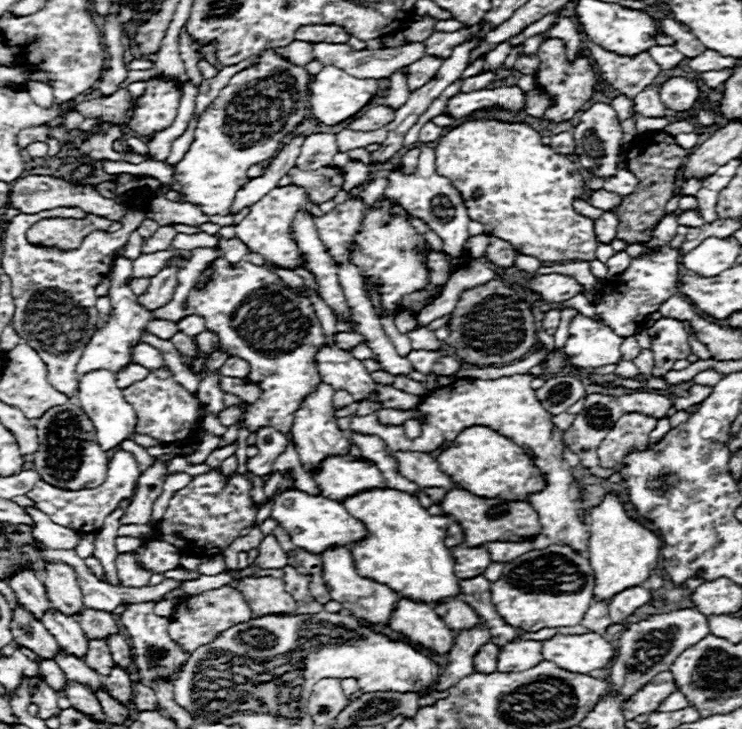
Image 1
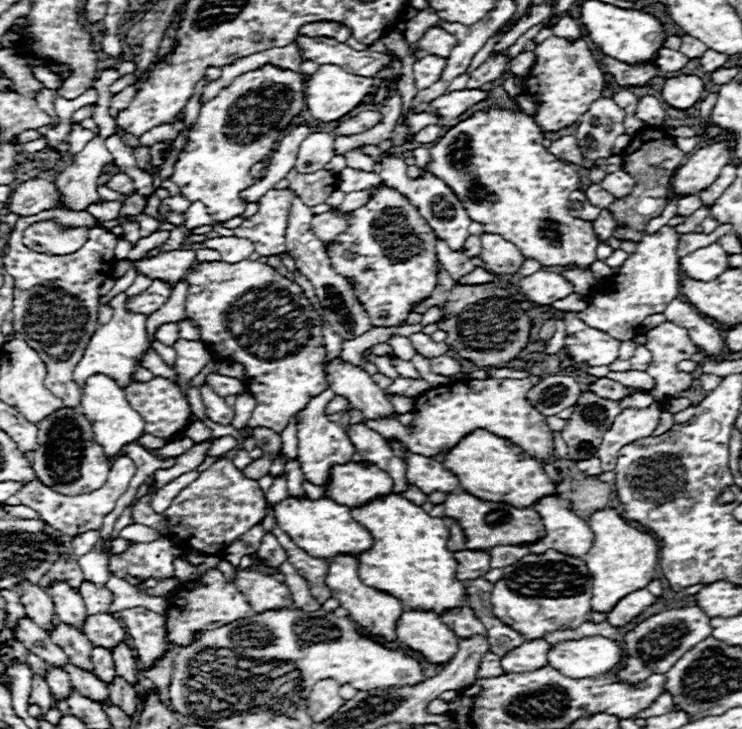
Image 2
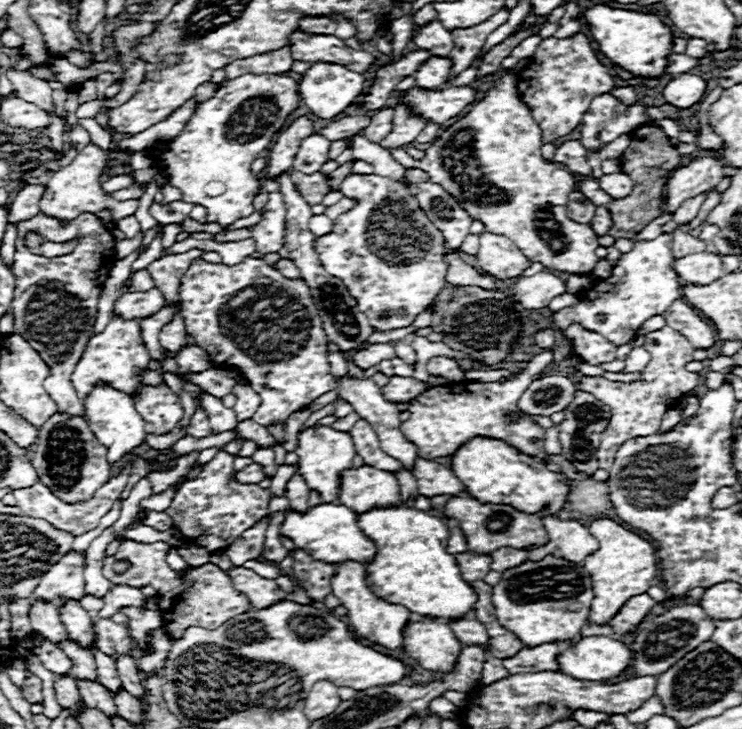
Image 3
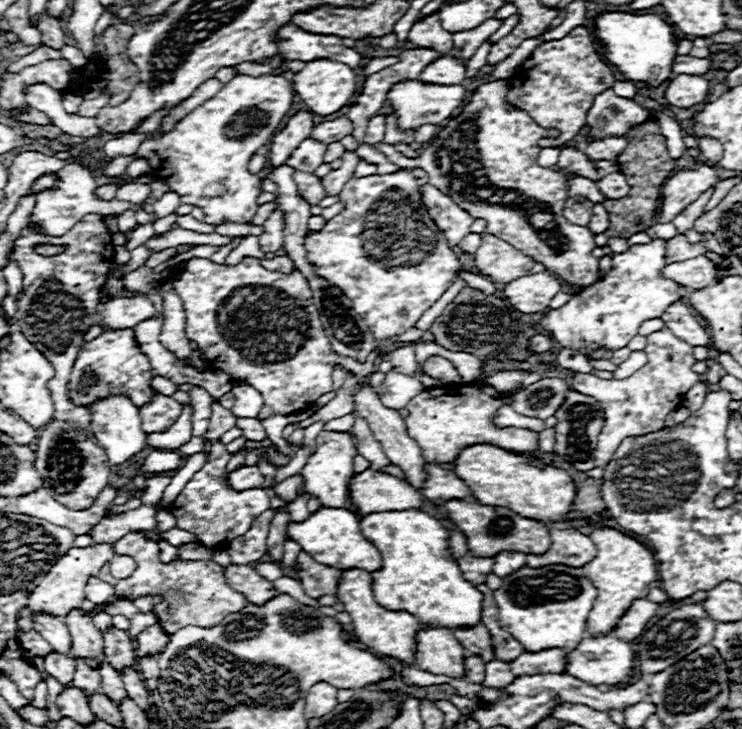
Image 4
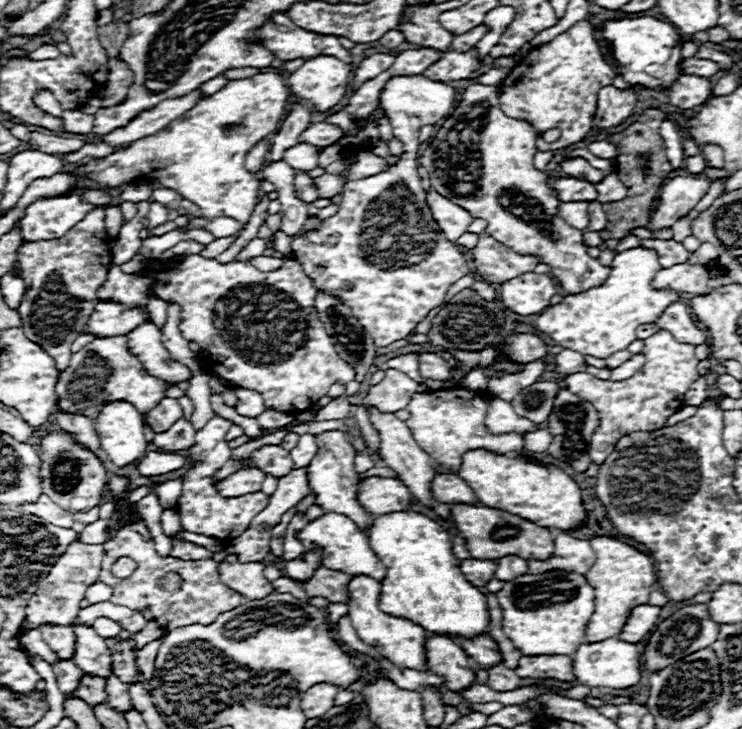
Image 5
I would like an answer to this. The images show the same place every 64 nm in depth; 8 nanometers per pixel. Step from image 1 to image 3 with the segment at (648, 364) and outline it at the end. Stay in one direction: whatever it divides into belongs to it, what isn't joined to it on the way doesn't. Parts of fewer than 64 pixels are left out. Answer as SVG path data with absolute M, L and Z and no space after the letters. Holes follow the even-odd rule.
M642 346L640 348L634 348L632 354L626 358L624 372L640 372L640 370L644 370L648 360L650 360L650 354Z

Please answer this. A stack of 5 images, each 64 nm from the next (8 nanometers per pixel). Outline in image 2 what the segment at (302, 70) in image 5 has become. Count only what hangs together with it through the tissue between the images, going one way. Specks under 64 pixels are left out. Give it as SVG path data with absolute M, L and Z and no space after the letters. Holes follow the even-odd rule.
M324 64L306 80L306 92L304 94L306 94L308 110L314 118L318 118L322 122L334 122L334 120L346 116L348 112L352 112L358 104L362 104L364 98L368 94L372 94L372 90L374 90L372 78L352 76L336 64Z

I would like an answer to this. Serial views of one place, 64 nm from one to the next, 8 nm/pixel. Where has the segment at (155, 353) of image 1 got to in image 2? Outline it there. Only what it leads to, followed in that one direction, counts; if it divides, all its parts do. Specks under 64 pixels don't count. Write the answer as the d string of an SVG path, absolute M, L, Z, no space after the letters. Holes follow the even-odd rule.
M148 348L148 350L146 350L140 366L148 368L148 370L150 370L152 374L156 374L156 376L166 376L166 378L172 378L172 380L176 378L176 372L170 370L170 368L164 364L164 360L158 356L158 352L156 352L154 348Z

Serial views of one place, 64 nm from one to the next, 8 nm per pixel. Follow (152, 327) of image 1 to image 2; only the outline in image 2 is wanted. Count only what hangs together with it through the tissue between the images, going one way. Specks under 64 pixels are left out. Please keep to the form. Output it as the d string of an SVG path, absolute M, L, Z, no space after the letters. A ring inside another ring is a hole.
M176 322L176 324L162 324L162 326L156 330L156 340L164 342L164 344L174 344L178 336L180 336L178 322Z

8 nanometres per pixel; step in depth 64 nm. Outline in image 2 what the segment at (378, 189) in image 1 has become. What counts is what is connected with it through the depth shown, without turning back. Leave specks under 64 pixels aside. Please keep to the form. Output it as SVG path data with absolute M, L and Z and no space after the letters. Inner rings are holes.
M360 190L360 192L350 192L346 194L344 202L338 206L338 210L342 212L348 212L348 210L356 210L364 204L368 204L368 200L372 198L372 190Z

